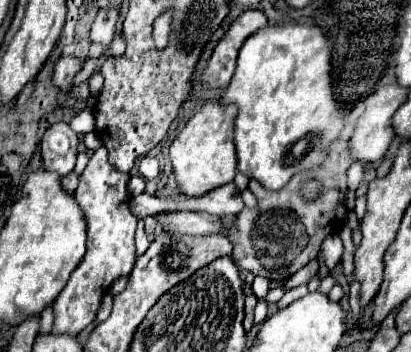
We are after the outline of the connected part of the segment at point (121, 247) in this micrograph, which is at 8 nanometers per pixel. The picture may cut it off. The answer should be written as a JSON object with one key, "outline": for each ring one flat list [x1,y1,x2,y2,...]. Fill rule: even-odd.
{"outline":[[98,147,90,157,84,173,80,175,80,185,76,189,76,199,86,213,88,223,88,251,82,263,72,271,66,287,54,301,54,333,72,333,78,335,86,325,96,319,96,311,100,307,102,297,108,293,114,279,128,275,136,261,134,233,136,233,136,217,130,211,130,195,128,195,130,175,118,171,108,161,108,151]]}

